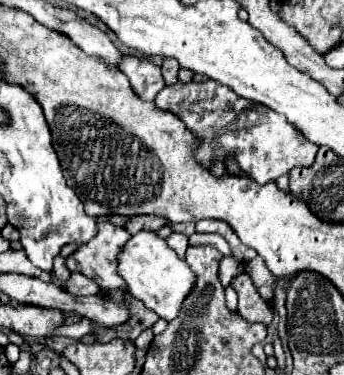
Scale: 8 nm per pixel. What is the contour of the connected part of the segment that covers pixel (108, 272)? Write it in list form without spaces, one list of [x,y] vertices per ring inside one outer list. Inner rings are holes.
[[[95,217],[95,221],[97,221],[97,235],[87,243],[79,243],[77,249],[65,259],[65,265],[69,271],[79,271],[79,273],[95,279],[95,283],[101,289],[125,289],[125,281],[119,279],[119,275],[117,275],[117,259],[115,257],[117,257],[119,249],[127,243],[131,233],[123,227],[109,223],[109,217]]]

